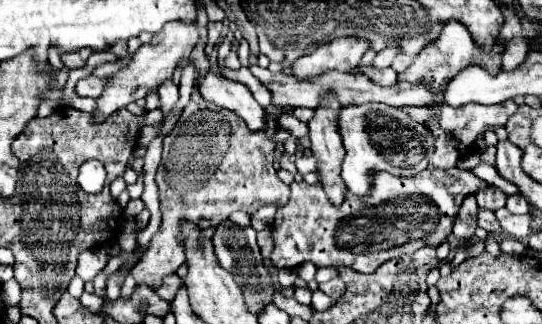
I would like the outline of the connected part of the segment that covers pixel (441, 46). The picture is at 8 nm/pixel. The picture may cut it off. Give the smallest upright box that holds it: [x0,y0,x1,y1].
[398,22,492,92]

